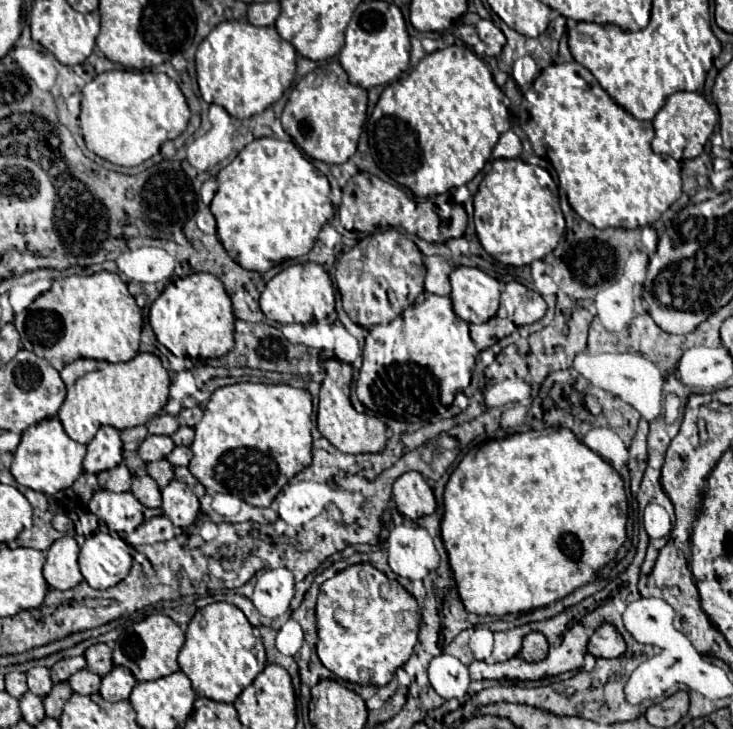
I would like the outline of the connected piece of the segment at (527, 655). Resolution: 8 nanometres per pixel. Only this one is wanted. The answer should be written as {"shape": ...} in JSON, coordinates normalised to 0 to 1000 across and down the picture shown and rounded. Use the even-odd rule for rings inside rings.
{"shape":[[[722,867],[714,875],[711,900],[719,908],[738,908],[741,903],[746,903],[746,875],[738,867]]]}

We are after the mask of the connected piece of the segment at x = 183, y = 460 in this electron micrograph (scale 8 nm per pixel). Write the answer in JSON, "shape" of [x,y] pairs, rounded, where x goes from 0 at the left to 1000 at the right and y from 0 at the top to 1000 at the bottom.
{"shape":[[[247,612],[247,615],[239,615],[231,626],[228,626],[228,631],[236,636],[236,639],[255,639],[258,634],[261,634],[261,615],[252,615],[252,612]]]}

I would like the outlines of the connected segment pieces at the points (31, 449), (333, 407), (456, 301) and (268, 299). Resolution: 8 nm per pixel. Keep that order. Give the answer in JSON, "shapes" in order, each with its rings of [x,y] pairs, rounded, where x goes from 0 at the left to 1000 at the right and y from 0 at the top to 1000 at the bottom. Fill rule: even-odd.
{"shapes":[[[[61,573],[53,582],[40,584],[29,595],[29,606],[18,623],[15,650],[29,667],[37,667],[59,678],[75,678],[80,672],[94,669],[108,656],[108,650],[113,647],[111,639],[113,628],[116,628],[116,612],[97,604],[89,595],[80,573]]],[[[443,494],[438,497],[443,505],[443,521],[438,527],[435,538],[435,560],[432,560],[432,587],[438,598],[443,598],[454,612],[460,612],[465,620],[473,623],[490,623],[490,620],[520,620],[528,606],[528,584],[510,569],[492,568],[482,560],[476,549],[482,505],[465,494]]],[[[623,365],[615,373],[615,412],[621,431],[640,444],[659,444],[681,422],[681,387],[653,368]]],[[[413,359],[413,362],[400,362],[381,376],[375,376],[359,403],[356,403],[356,425],[370,442],[381,444],[422,444],[424,439],[441,439],[449,428],[457,422],[457,395],[449,381],[449,376],[441,370],[441,365],[430,359]]]]}

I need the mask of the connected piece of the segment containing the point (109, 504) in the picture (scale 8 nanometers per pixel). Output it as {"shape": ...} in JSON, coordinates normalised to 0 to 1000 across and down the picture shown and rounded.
{"shape":[[[135,672],[135,675],[127,678],[127,683],[121,689],[121,700],[132,708],[138,717],[143,717],[149,727],[162,730],[162,733],[165,730],[176,733],[179,727],[184,727],[195,716],[195,700],[198,700],[198,694],[179,675],[160,678],[160,675],[149,675],[149,672]]]}

